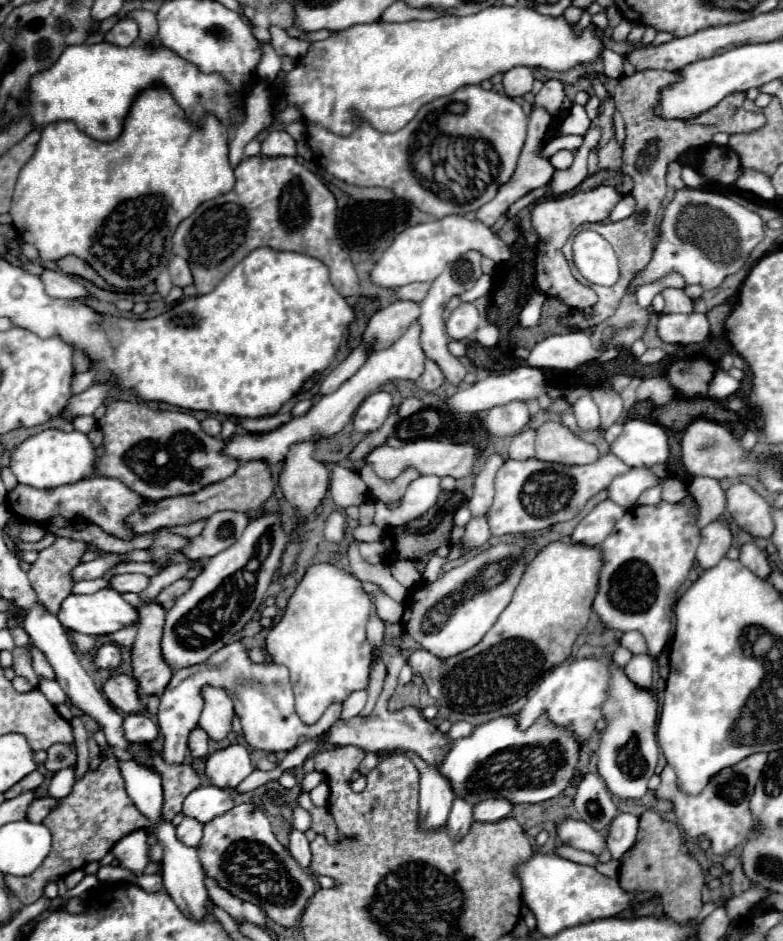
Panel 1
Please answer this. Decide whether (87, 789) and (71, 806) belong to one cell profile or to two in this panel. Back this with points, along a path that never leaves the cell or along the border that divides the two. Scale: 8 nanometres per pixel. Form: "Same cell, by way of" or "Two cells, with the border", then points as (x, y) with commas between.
Same cell, by way of (76, 795)

